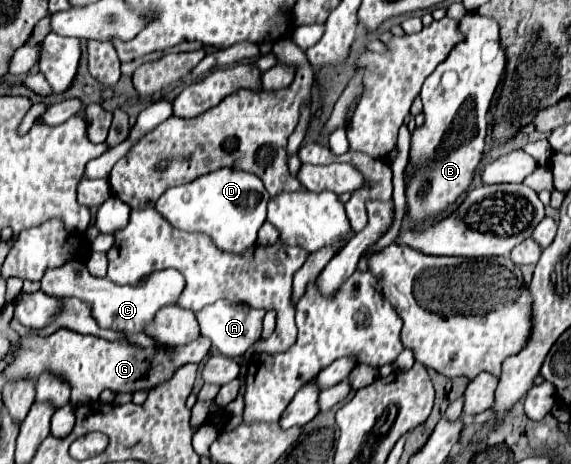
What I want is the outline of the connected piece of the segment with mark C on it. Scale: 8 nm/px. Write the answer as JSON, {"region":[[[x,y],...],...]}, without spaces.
{"region":[[[73,261],[67,265],[67,269],[49,269],[41,281],[41,291],[49,297],[79,297],[81,301],[87,301],[93,307],[95,319],[99,321],[99,327],[107,327],[113,331],[131,331],[141,333],[143,327],[155,317],[155,313],[163,305],[175,305],[179,299],[179,293],[183,291],[183,275],[175,269],[163,269],[159,273],[153,273],[147,281],[143,281],[139,287],[121,287],[109,281],[107,277],[97,279],[91,277],[85,265],[79,265],[79,261]]]}

